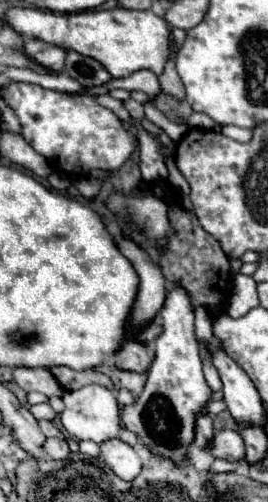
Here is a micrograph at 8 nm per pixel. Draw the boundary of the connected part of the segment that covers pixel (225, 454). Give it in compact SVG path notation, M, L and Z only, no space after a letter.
M231 429L217 431L215 437L209 443L209 453L219 459L227 461L239 461L245 457L245 443L241 441L241 435Z

